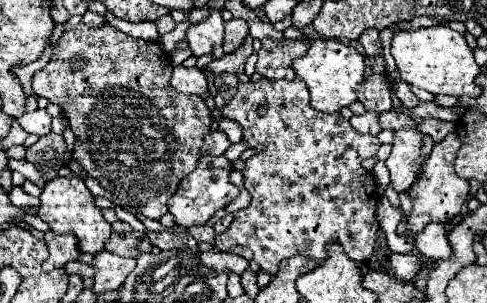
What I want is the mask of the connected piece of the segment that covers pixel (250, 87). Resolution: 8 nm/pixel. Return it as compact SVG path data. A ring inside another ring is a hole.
M253 81L253 83L239 83L237 95L225 105L223 117L237 121L243 129L243 139L249 147L263 145L263 151L253 155L245 169L245 189L251 193L253 201L247 209L237 211L233 223L227 231L215 235L215 247L219 251L227 251L235 245L249 247L255 255L255 261L263 271L275 275L279 263L283 259L303 255L311 259L325 259L325 245L331 239L341 241L345 253L355 259L363 261L373 253L375 237L379 231L379 223L375 219L375 179L369 171L361 167L361 161L373 157L379 149L379 141L373 135L359 135L341 113L321 113L311 107L309 91L305 81ZM259 105L267 105L265 115L257 113Z

